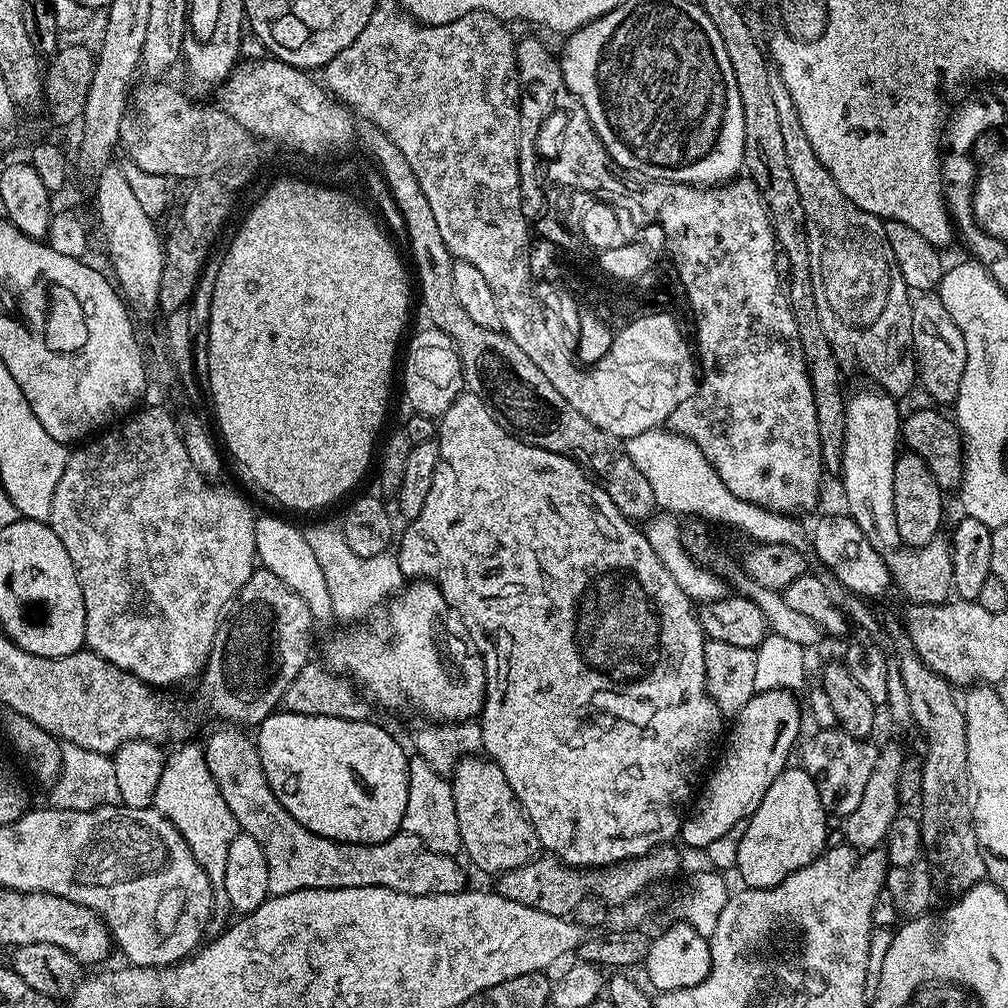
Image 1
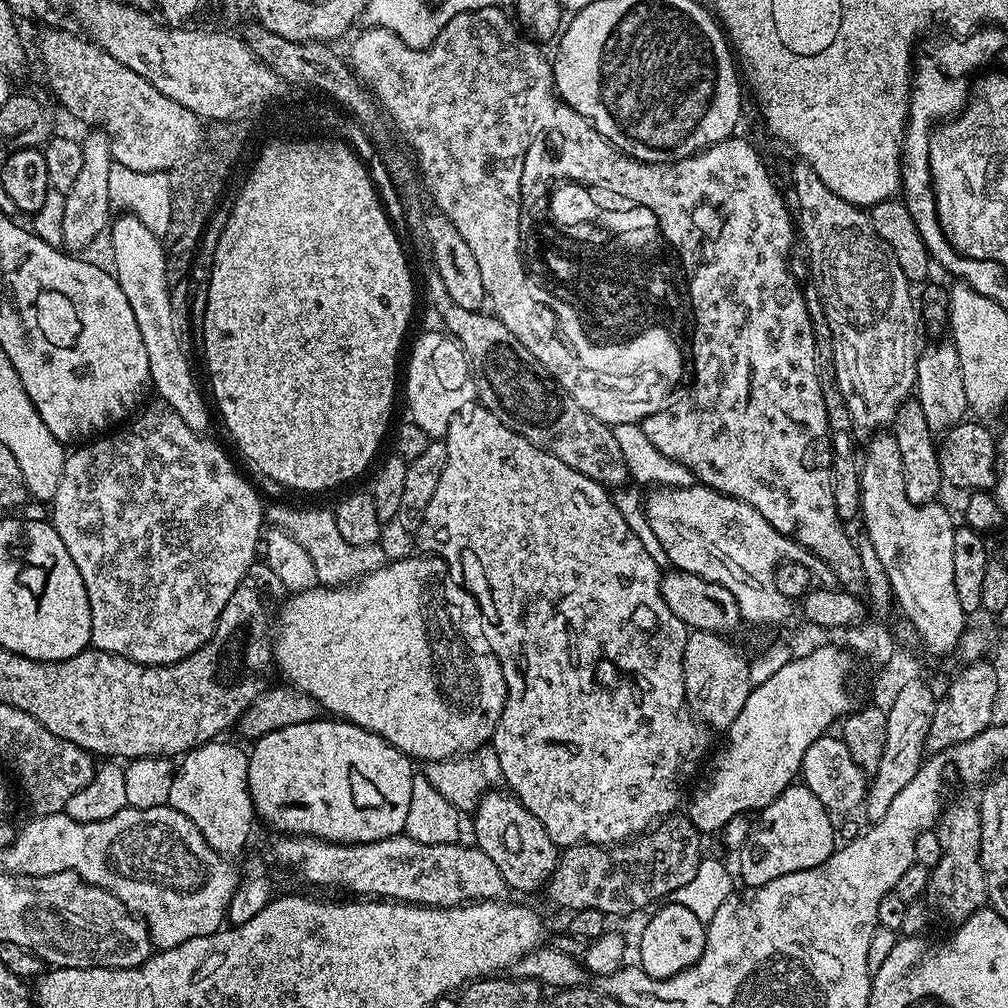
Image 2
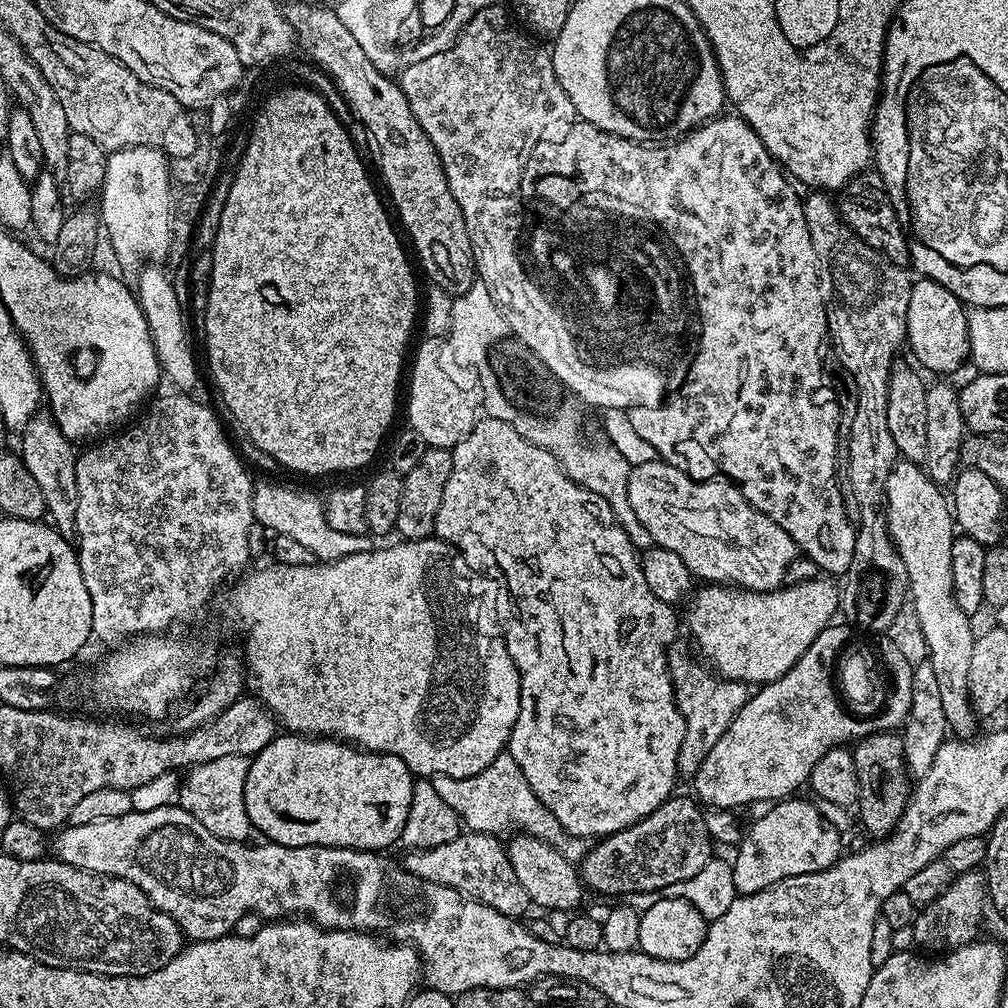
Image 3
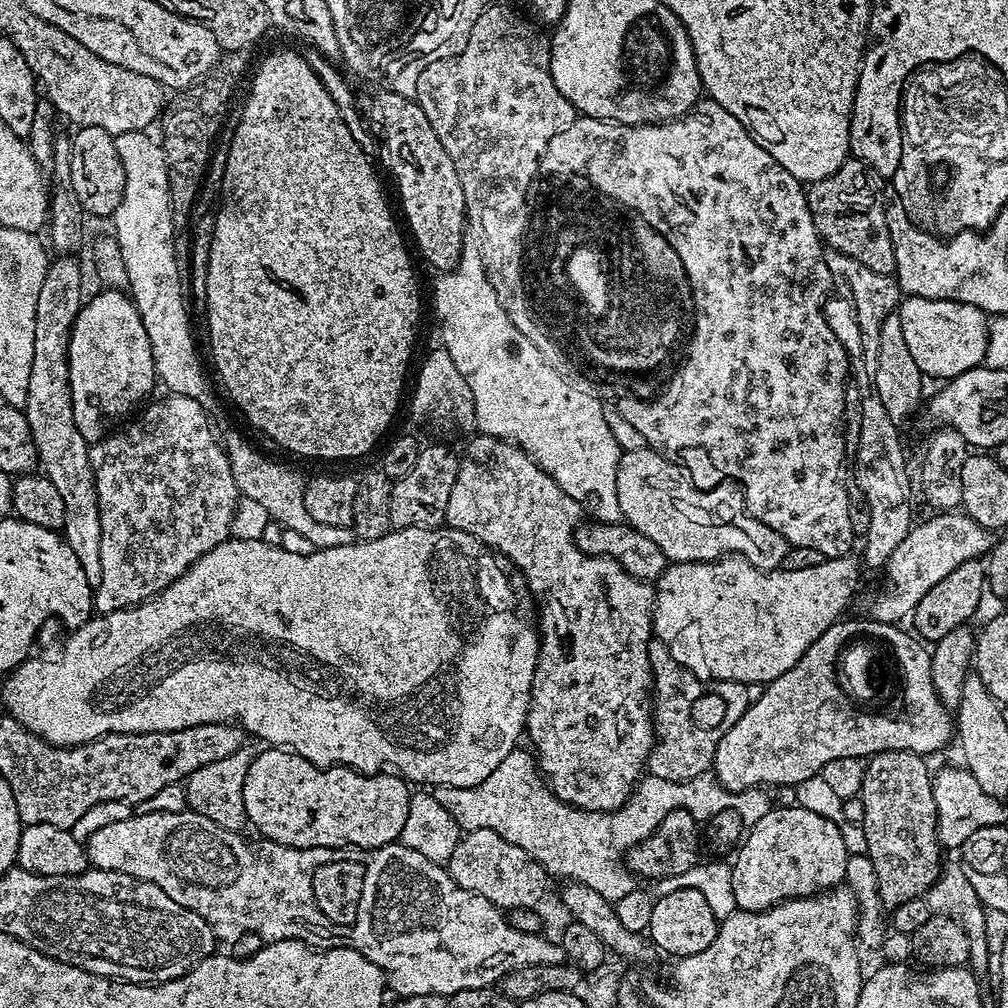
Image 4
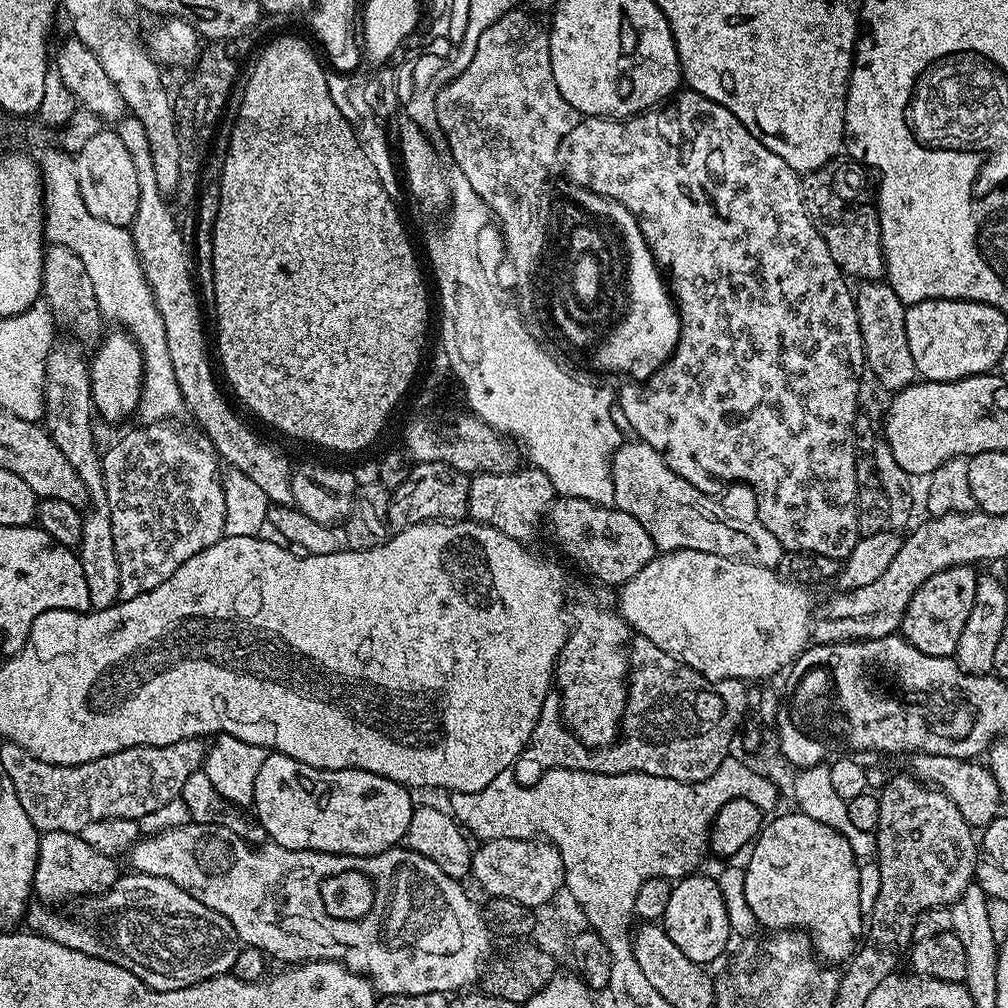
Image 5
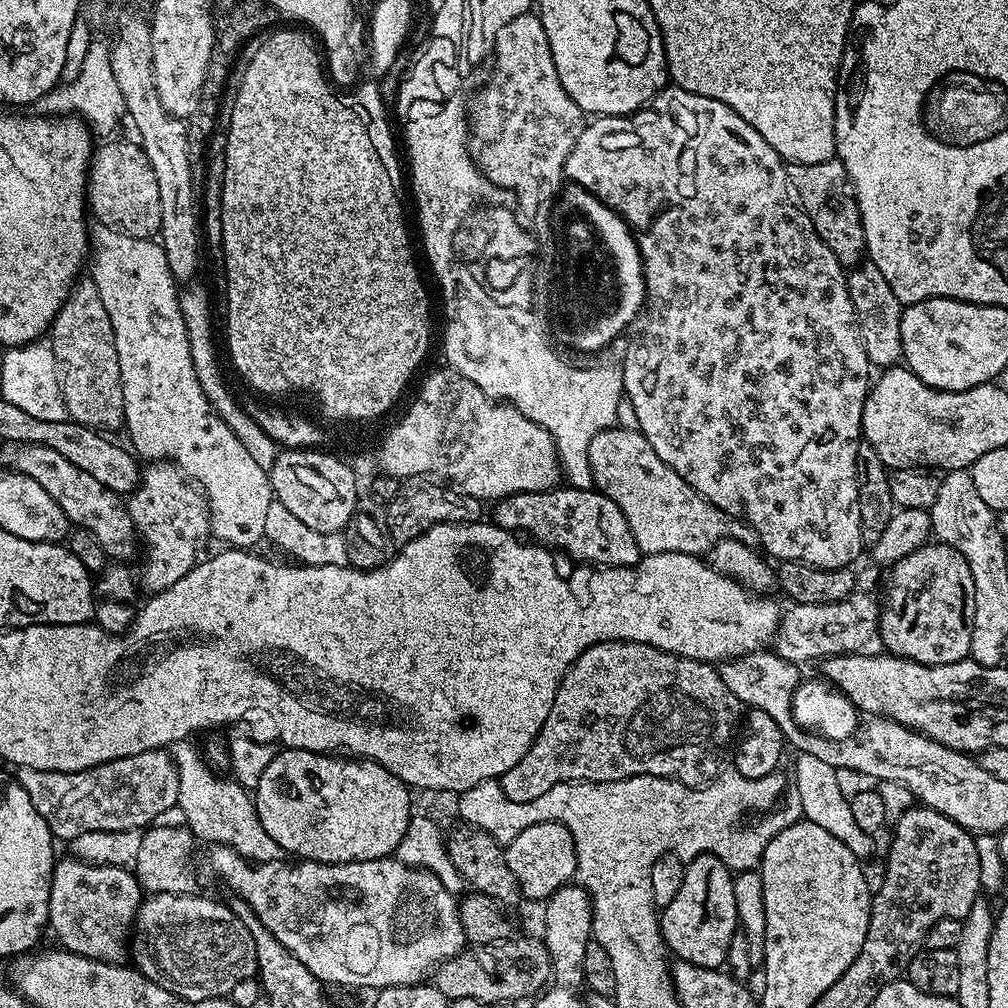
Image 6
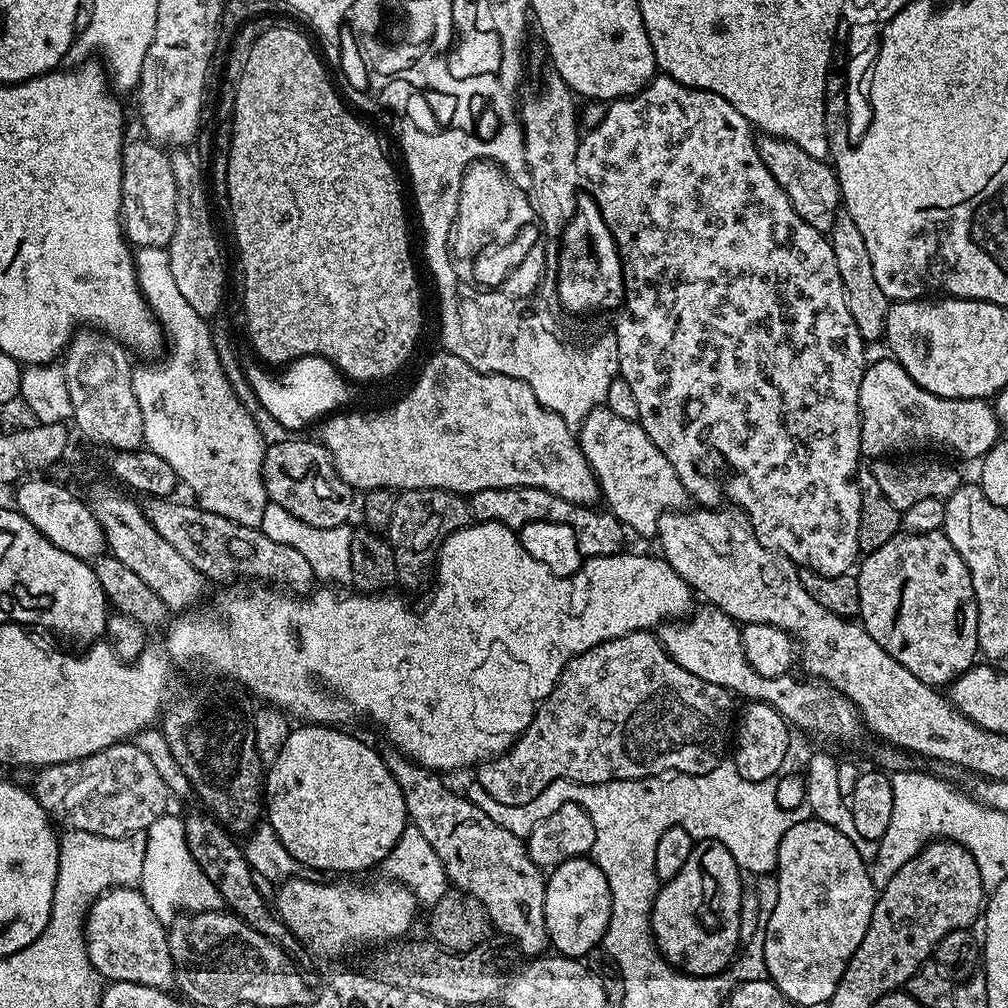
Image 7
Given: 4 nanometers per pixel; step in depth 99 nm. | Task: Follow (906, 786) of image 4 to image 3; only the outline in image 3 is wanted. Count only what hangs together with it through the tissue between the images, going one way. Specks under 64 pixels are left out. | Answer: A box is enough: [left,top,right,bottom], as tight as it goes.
[851,731,910,838]

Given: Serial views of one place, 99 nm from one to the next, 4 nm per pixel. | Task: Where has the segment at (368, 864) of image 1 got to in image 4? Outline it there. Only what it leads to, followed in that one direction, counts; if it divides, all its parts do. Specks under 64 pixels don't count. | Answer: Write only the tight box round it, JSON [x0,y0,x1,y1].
[446,830,544,910]

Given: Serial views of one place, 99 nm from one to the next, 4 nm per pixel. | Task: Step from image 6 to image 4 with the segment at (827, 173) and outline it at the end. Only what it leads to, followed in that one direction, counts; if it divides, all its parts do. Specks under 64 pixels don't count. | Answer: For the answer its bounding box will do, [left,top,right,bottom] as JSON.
[806,158,895,276]

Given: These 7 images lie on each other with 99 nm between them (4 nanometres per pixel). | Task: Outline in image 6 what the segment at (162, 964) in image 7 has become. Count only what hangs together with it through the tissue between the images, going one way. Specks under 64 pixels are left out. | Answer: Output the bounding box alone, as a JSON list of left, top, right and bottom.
[48,859,142,962]

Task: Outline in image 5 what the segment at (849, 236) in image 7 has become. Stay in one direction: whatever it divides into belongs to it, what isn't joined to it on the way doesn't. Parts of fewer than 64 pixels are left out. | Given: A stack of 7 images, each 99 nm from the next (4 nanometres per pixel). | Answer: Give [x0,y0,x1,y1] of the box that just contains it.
[855,282,917,392]

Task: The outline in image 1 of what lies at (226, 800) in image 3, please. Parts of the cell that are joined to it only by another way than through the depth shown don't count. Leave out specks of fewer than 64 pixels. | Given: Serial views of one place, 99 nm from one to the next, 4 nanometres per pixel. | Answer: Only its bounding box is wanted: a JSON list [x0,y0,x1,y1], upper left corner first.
[152,743,238,869]

